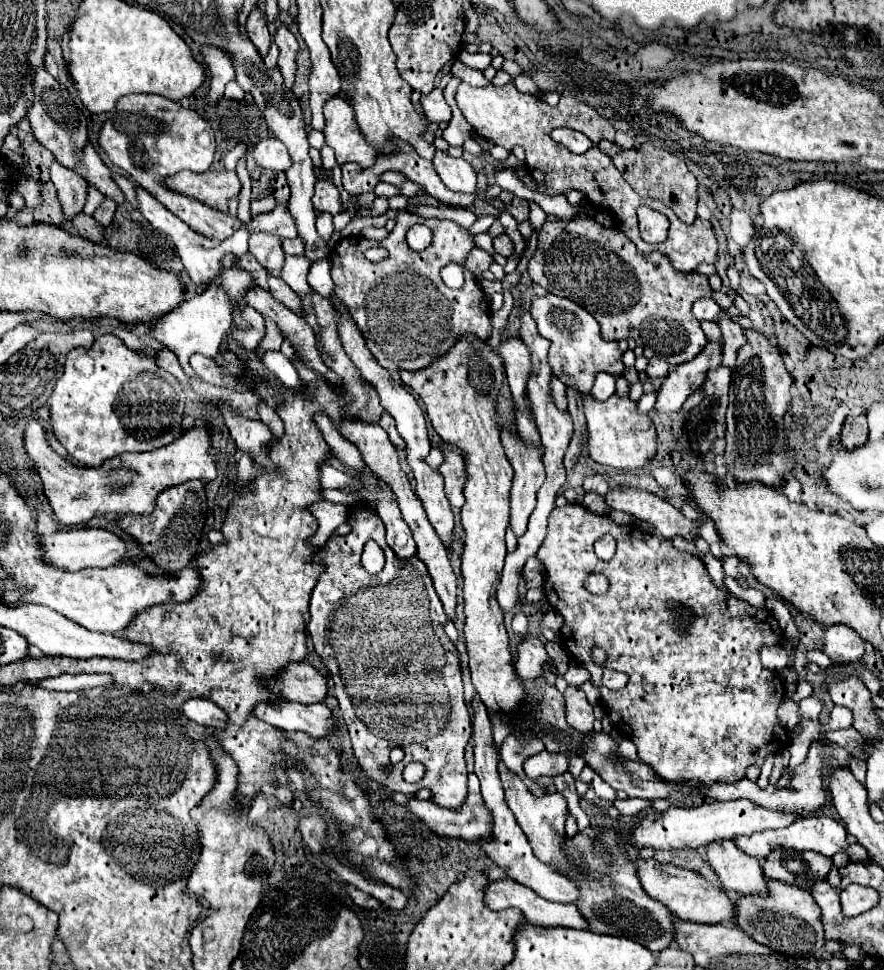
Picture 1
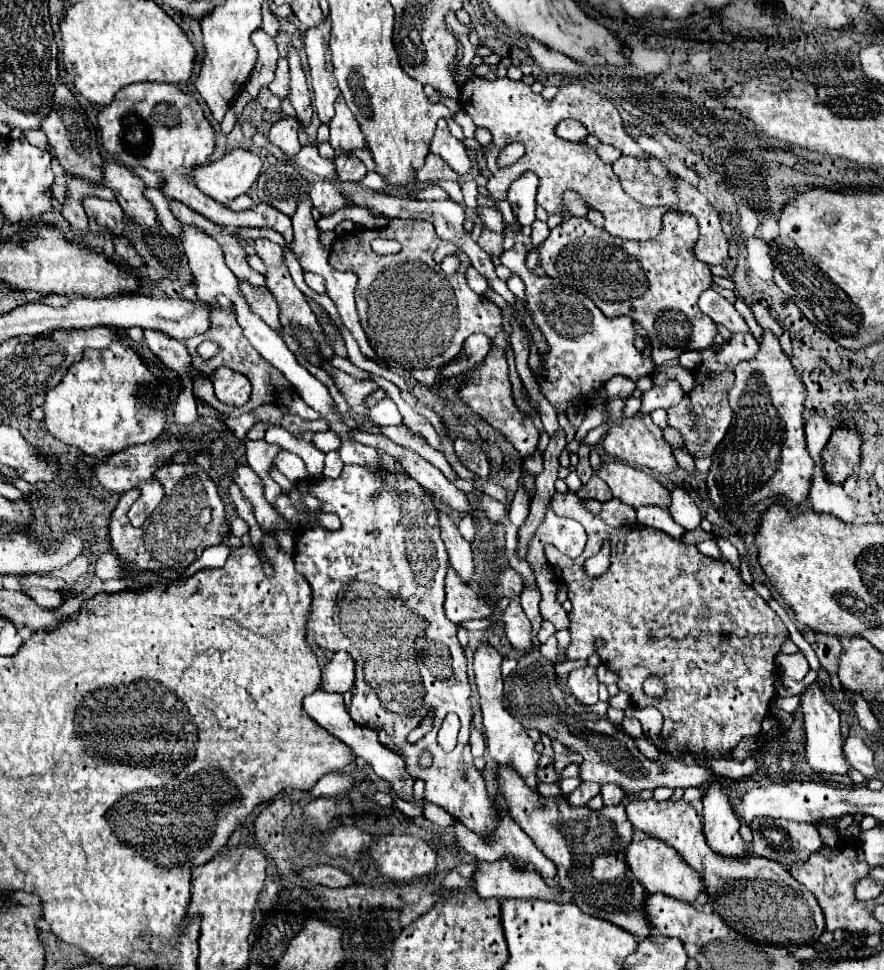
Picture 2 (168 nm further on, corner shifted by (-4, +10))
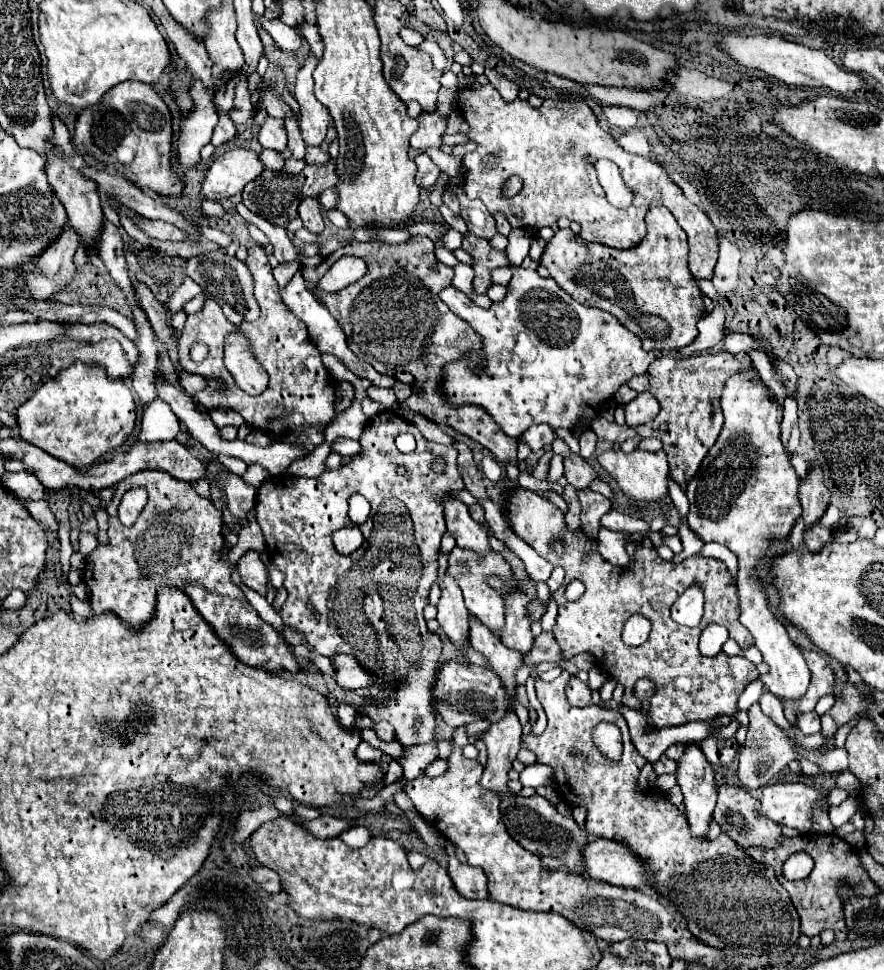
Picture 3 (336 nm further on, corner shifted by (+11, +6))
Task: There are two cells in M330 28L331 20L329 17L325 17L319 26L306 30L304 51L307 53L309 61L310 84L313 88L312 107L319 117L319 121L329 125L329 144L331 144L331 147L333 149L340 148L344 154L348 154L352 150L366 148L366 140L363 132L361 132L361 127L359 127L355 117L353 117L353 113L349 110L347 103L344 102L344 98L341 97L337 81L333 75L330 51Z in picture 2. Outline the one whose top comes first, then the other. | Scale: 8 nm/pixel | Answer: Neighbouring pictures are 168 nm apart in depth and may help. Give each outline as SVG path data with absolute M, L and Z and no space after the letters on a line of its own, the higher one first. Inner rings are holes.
M331 20L324 21L306 30L304 51L309 61L309 72L312 94L312 107L316 111L319 121L323 124L331 123L335 114L334 103L340 97L338 84L333 75L333 65L330 51Z
M337 97L334 103L335 114L329 123L329 144L333 149L343 150L344 154L355 149L366 148L366 140L361 127L357 123L353 113L349 110L343 97Z

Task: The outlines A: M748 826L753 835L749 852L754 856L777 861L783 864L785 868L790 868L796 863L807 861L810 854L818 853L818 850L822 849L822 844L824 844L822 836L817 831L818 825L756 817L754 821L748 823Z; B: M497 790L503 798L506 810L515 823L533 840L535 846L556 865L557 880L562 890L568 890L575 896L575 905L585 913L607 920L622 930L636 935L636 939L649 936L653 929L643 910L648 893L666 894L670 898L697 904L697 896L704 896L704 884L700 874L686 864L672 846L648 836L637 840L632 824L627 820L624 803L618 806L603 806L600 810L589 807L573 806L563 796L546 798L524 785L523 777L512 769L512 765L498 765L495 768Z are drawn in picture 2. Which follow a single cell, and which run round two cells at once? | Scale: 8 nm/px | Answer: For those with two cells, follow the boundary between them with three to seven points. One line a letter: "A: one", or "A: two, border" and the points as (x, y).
A: one
B: two, border (635, 837), (626, 846), (623, 857), (631, 875), (648, 892)

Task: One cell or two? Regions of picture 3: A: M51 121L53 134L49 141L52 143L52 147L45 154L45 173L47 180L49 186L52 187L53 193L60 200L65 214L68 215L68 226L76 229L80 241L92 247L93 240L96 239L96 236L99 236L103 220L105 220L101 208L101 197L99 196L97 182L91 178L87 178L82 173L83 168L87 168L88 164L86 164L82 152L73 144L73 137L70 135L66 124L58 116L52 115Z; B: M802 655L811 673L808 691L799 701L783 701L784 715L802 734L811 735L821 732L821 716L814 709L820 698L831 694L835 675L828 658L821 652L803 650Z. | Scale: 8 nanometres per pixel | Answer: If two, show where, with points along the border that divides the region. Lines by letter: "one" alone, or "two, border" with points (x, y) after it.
A: one
B: two, border (813, 711), (798, 712), (795, 715), (794, 725)

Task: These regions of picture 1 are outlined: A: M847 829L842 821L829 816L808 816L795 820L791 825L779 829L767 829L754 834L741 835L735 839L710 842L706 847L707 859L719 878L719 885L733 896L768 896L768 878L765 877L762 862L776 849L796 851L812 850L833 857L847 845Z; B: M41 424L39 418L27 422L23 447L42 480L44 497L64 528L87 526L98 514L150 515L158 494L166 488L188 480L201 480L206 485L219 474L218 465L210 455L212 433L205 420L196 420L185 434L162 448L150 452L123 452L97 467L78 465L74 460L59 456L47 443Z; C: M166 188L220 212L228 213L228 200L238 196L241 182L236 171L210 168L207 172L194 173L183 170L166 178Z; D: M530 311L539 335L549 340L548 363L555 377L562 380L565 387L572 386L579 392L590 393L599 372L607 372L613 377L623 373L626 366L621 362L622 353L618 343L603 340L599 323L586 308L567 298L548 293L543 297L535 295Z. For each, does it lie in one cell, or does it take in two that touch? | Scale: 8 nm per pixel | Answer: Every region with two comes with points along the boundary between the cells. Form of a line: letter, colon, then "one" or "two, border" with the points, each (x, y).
A: two, border (734, 839), (734, 843), (743, 852), (761, 862)
B: one
C: one
D: one

